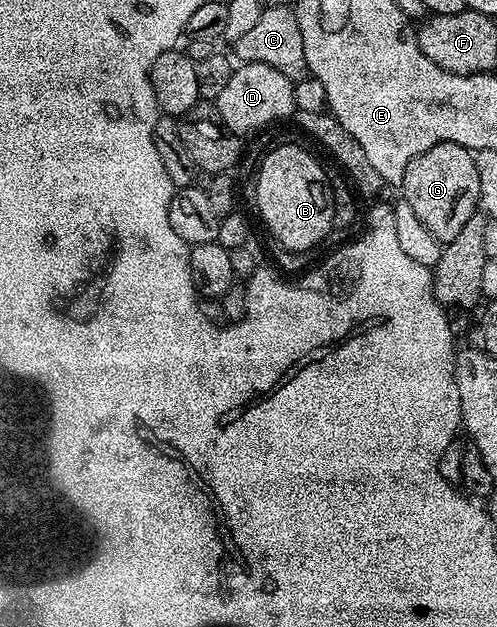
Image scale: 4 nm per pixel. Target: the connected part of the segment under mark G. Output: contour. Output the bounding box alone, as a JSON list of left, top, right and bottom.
[400,142,481,244]

